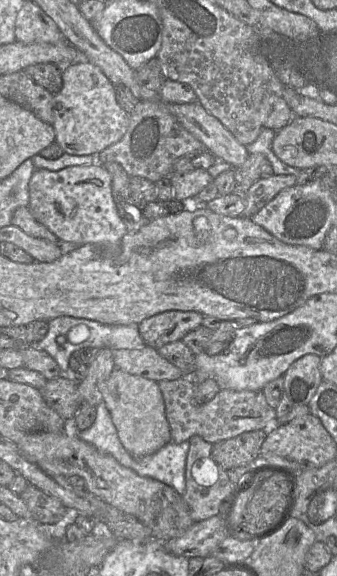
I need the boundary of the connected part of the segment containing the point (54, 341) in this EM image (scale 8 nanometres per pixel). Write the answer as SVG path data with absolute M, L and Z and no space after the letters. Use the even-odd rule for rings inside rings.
M60 316L48 321L48 332L33 347L44 350L58 363L62 375L73 379L72 369L69 367L69 359L74 352L82 349L110 348L116 349L139 349L147 346L140 336L138 323L128 325L108 325L98 321L77 318L72 316Z

